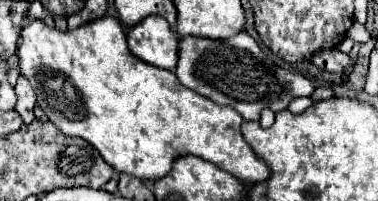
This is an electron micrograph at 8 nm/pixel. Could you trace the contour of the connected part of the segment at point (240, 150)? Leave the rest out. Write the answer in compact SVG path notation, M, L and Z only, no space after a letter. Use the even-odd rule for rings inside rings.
M102 17L68 33L50 29L42 21L32 21L22 29L20 41L18 57L22 75L36 89L38 105L44 109L48 119L66 135L80 135L90 145L94 145L102 159L118 173L156 181L172 169L174 159L196 155L222 167L242 183L254 185L268 179L270 167L256 157L240 133L242 117L236 115L232 107L212 103L210 99L184 87L172 71L164 71L136 59L128 51L126 35L118 19Z

